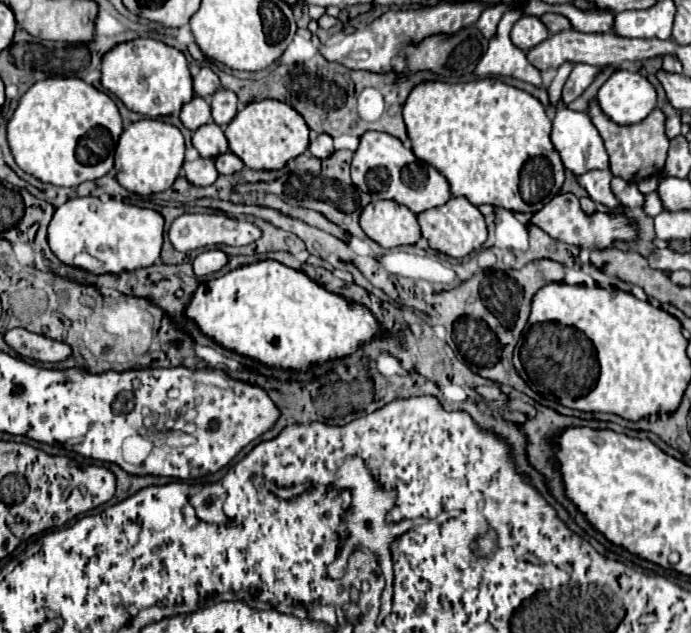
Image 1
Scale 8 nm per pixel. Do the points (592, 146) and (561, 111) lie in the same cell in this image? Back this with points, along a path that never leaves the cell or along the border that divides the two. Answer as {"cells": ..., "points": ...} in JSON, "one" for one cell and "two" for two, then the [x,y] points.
{"cells":"one","points":[[595,143]]}

